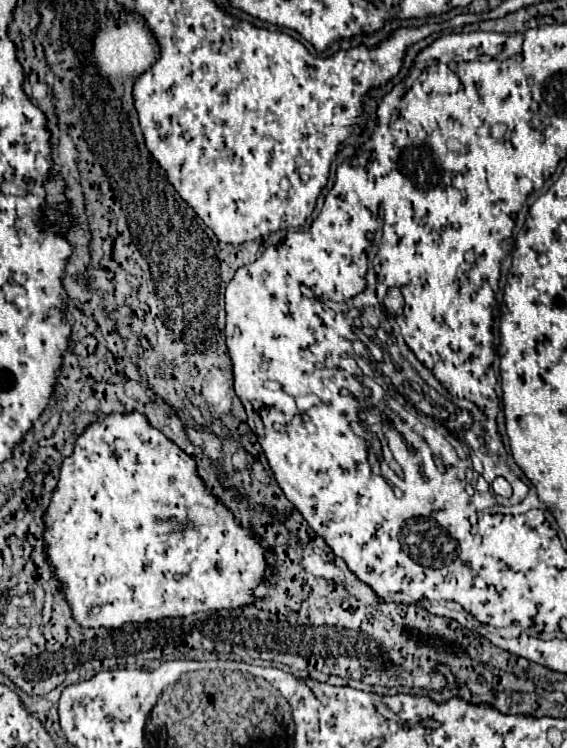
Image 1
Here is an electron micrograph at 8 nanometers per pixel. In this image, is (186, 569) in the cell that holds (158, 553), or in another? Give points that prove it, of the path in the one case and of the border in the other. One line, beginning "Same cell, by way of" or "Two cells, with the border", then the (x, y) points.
Same cell, by way of (178, 566)

